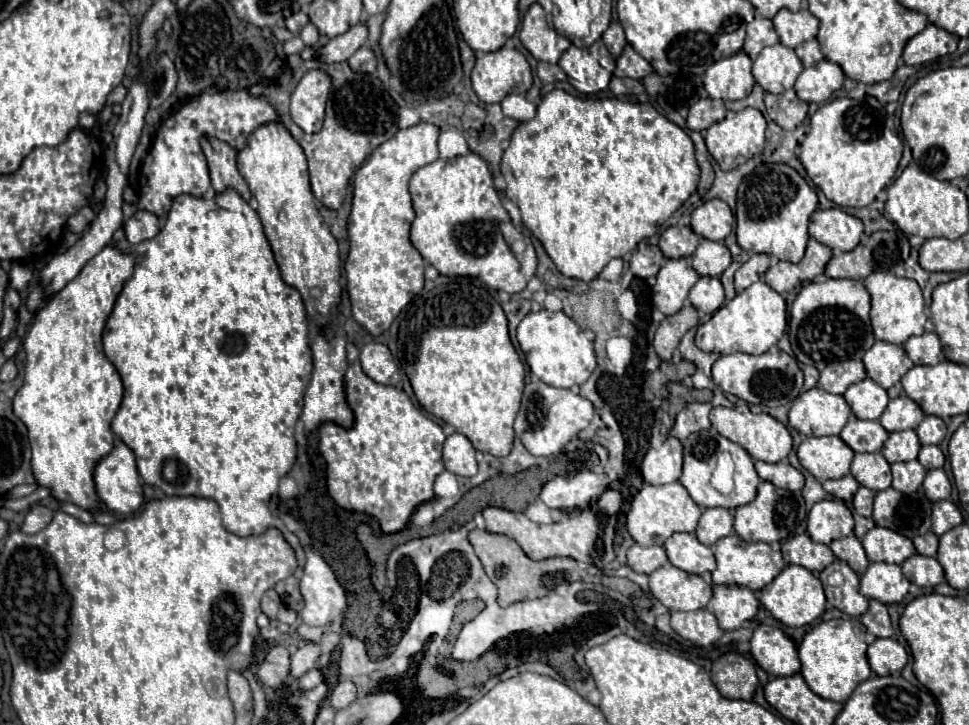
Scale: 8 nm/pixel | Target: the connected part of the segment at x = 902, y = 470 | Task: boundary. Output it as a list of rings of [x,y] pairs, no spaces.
[[[918,460],[892,464],[892,488],[896,488],[898,492],[904,492],[904,494],[916,492],[922,486],[924,476],[926,476],[926,470]]]

